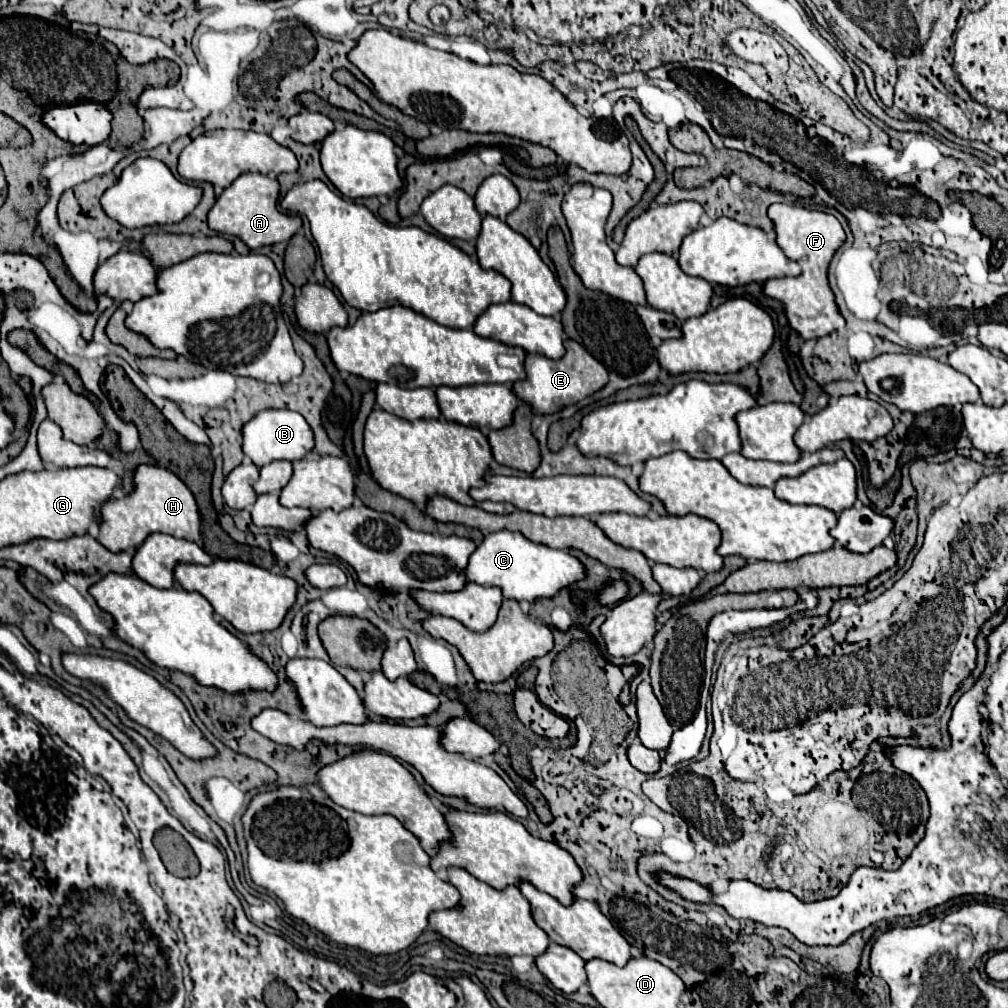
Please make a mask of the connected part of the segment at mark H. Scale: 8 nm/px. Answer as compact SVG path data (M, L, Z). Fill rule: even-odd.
M140 465L134 475L136 489L124 499L106 501L100 509L100 543L112 553L140 547L150 533L166 533L202 545L200 511L192 491L182 479L158 465Z

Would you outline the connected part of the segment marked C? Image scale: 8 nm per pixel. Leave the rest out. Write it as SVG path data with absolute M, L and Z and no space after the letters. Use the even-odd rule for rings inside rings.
M496 531L486 535L478 549L470 555L466 575L472 583L500 587L506 599L534 603L536 599L552 599L560 589L586 579L586 567L564 549L534 543L522 533Z

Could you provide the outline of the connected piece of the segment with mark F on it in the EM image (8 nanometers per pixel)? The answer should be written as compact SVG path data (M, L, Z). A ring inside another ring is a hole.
M772 203L768 207L768 217L776 229L776 243L784 249L790 259L796 259L802 265L800 277L784 277L784 279L770 279L764 285L764 293L784 303L790 327L800 333L804 339L824 337L838 327L844 327L846 321L838 311L834 293L828 285L828 265L838 251L838 247L846 241L846 233L840 221L824 211L810 211L800 205L788 203Z

